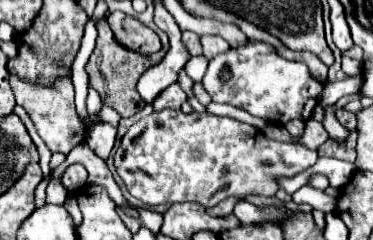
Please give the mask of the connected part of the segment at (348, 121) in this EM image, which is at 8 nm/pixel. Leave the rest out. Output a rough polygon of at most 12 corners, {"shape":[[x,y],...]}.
{"shape":[[345,108],[335,112],[347,130],[355,130],[357,118]]}

